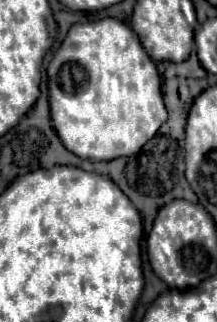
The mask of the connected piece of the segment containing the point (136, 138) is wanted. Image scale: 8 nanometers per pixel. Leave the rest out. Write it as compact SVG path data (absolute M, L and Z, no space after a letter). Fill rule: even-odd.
M116 18L74 24L48 66L50 114L62 144L86 160L132 156L166 122L160 74L136 34Z

